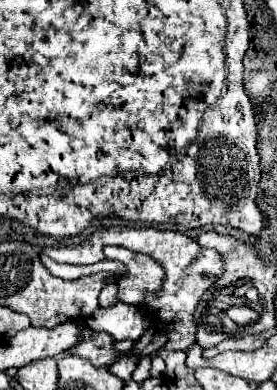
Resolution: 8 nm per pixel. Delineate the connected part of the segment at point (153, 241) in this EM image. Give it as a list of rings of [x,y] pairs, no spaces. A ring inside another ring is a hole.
[[[109,226],[99,228],[93,234],[89,234],[87,240],[73,246],[51,246],[43,248],[43,252],[53,258],[55,262],[65,264],[95,264],[103,260],[103,246],[115,244],[125,246],[129,250],[141,250],[145,254],[151,254],[163,268],[165,268],[165,282],[159,294],[147,294],[147,310],[151,314],[157,326],[157,330],[163,330],[169,340],[163,346],[165,350],[187,350],[187,346],[195,344],[197,326],[200,322],[195,319],[195,308],[199,304],[202,295],[208,290],[223,274],[223,256],[217,250],[201,248],[193,238],[173,232],[173,230],[157,230],[157,228],[127,228],[127,226]]]

